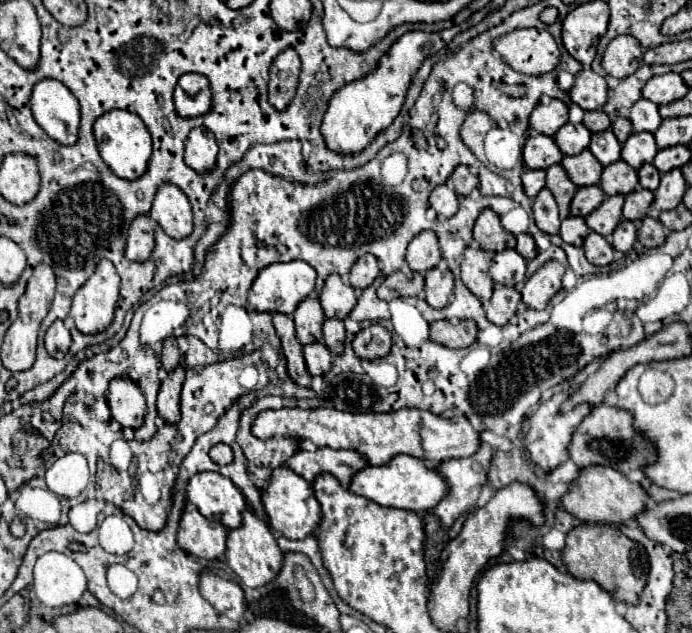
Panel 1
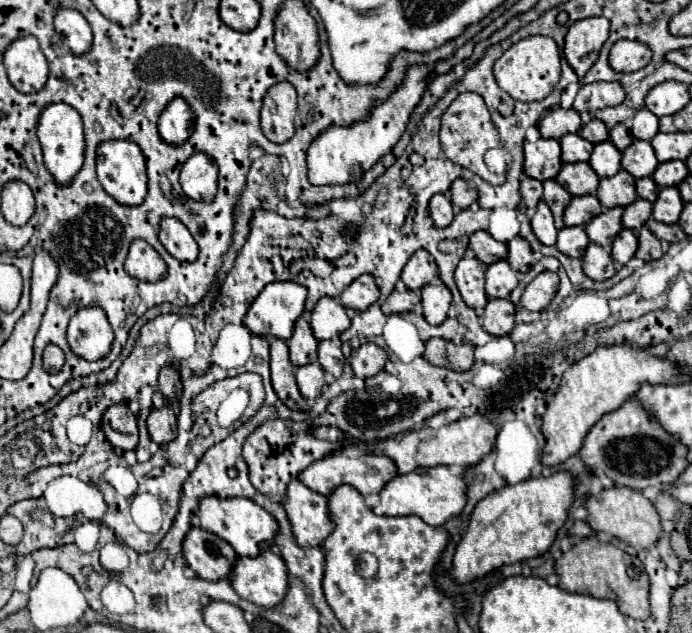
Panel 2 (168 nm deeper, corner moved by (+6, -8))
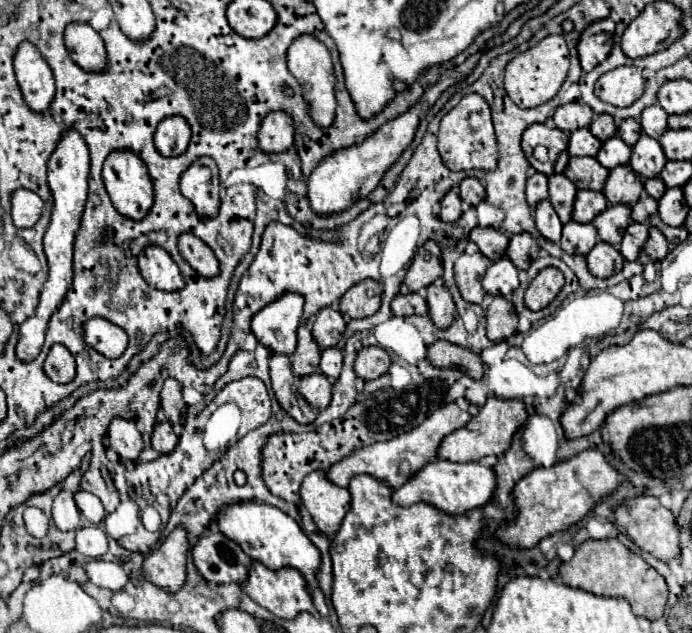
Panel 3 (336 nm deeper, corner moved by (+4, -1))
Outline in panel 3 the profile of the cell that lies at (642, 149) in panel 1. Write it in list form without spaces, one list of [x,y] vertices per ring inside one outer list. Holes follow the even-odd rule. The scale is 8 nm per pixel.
[[[645,133],[639,137],[639,141],[633,145],[629,165],[641,179],[651,179],[657,177],[667,163],[667,157],[659,145],[657,139],[647,137]]]

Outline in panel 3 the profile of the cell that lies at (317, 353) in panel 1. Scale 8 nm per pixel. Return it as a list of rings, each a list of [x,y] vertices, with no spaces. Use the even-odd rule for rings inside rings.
[[[311,373],[307,377],[299,377],[297,379],[299,393],[317,411],[325,409],[331,403],[331,385],[333,385],[333,379],[329,379],[323,373]]]

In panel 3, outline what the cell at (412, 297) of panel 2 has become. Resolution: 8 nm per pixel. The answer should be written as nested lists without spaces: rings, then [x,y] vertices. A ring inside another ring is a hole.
[[[409,293],[409,295],[397,295],[391,301],[393,315],[407,317],[407,315],[427,315],[427,301],[421,293]]]

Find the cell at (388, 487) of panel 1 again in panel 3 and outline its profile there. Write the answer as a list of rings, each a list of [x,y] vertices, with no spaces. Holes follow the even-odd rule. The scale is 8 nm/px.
[[[433,461],[423,469],[413,473],[409,481],[393,491],[393,501],[401,507],[409,507],[413,503],[429,503],[449,515],[459,515],[469,509],[485,505],[495,489],[495,473],[491,467],[483,467],[475,461],[471,463],[453,463],[453,461]]]

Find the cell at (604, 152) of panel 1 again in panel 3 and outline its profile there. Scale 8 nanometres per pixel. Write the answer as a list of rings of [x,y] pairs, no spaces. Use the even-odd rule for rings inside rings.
[[[613,135],[611,139],[607,139],[597,155],[597,161],[605,167],[605,169],[613,169],[617,165],[625,165],[631,157],[631,147],[619,137]]]

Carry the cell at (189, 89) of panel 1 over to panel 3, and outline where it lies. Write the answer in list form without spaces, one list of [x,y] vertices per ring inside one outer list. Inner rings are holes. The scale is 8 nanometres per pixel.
[[[171,115],[171,117],[163,119],[157,125],[157,131],[155,131],[155,147],[165,157],[183,153],[187,149],[187,145],[189,145],[189,139],[191,139],[191,127],[179,115]]]

